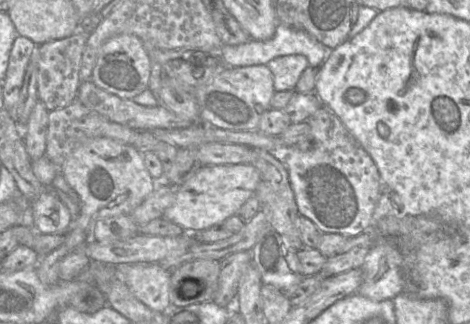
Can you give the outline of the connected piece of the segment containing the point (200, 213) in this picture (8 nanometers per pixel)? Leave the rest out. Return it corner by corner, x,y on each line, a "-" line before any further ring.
251,164
205,165
181,186
175,188
175,201
163,213
163,218
179,225
187,233
199,233
228,217
255,195
260,181
259,171

